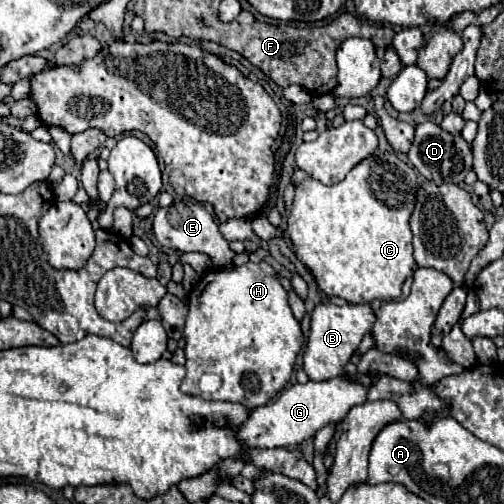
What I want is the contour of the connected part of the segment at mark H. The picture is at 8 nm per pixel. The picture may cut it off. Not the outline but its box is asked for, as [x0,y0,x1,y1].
[182,263,304,409]

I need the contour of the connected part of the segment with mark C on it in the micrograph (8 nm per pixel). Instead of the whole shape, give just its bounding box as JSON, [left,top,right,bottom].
[288,151,416,303]

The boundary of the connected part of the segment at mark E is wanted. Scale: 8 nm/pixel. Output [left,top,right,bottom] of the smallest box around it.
[152,199,234,267]

